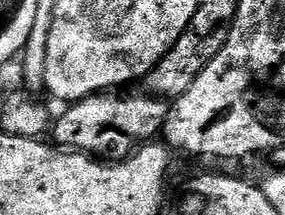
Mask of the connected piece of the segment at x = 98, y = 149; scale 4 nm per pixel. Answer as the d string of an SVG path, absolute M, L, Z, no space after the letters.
M101 92L73 102L60 119L55 119L50 138L57 147L87 154L109 163L122 162L141 146L161 137L168 119L169 103L162 98L119 98L116 92Z

